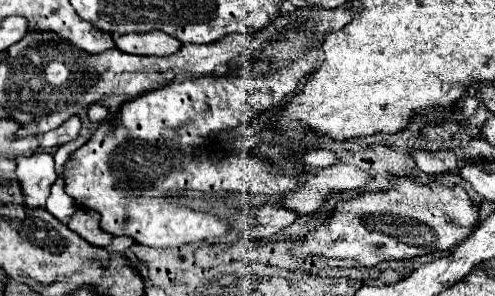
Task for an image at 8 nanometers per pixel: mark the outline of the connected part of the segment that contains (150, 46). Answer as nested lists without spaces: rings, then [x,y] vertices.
[[[147,32],[147,34],[125,34],[113,38],[115,48],[125,54],[137,54],[137,56],[169,56],[175,54],[175,50],[181,46],[163,32]]]

